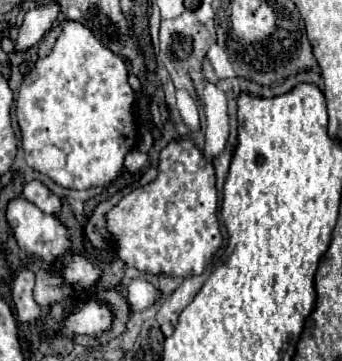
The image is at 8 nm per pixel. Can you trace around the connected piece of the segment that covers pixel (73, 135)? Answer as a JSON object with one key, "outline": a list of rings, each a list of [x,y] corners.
{"outline":[[[61,19],[61,35],[53,47],[53,51],[43,57],[37,59],[35,67],[31,69],[31,73],[23,79],[21,89],[19,89],[19,97],[17,97],[17,121],[23,133],[23,149],[25,149],[25,159],[27,163],[37,169],[43,175],[49,175],[55,183],[67,187],[67,189],[89,189],[91,185],[107,185],[111,181],[115,181],[123,169],[123,159],[125,155],[137,147],[139,135],[137,135],[137,123],[135,123],[135,113],[133,113],[133,89],[127,81],[127,67],[125,61],[121,57],[117,57],[113,51],[109,51],[107,47],[101,45],[101,41],[83,25],[77,21],[65,21]]]}

